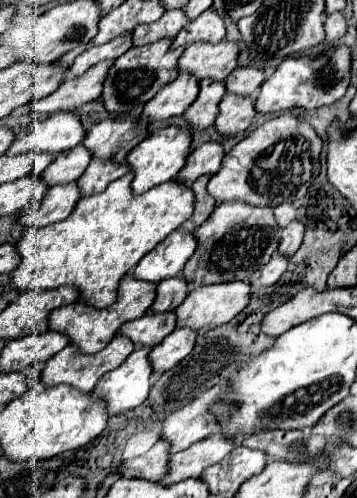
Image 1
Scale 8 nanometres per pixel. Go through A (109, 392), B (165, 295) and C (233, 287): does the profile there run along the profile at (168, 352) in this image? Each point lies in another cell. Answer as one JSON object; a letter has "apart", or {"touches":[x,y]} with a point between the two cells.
{"A":{"touches":[151,360]},"B":"apart","C":{"touches":[189,327]}}

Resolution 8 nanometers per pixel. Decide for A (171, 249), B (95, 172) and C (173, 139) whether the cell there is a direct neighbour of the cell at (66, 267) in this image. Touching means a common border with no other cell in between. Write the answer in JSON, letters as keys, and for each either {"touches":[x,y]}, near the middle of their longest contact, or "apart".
{"A":{"touches":[154,247]},"B":{"touches":[106,185]},"C":{"touches":[149,188]}}

